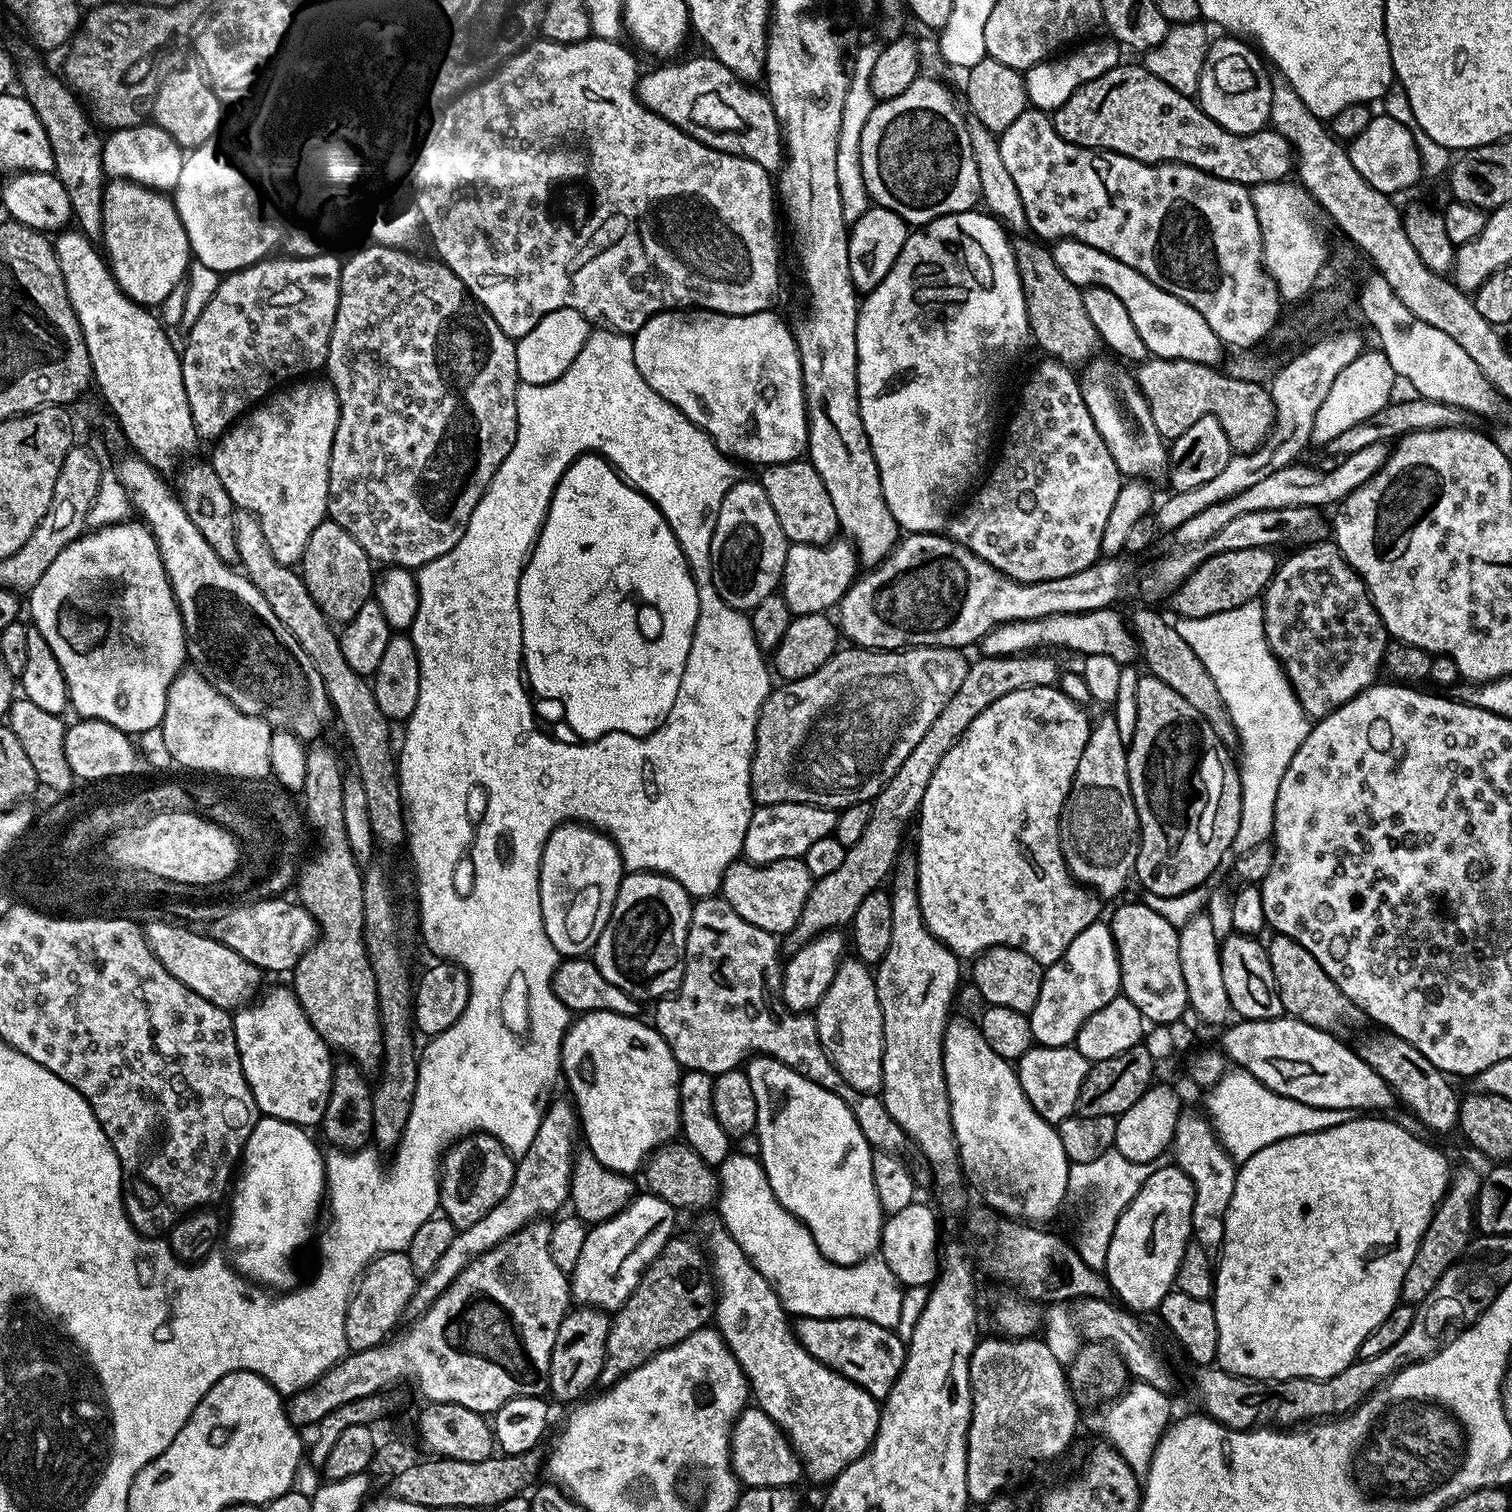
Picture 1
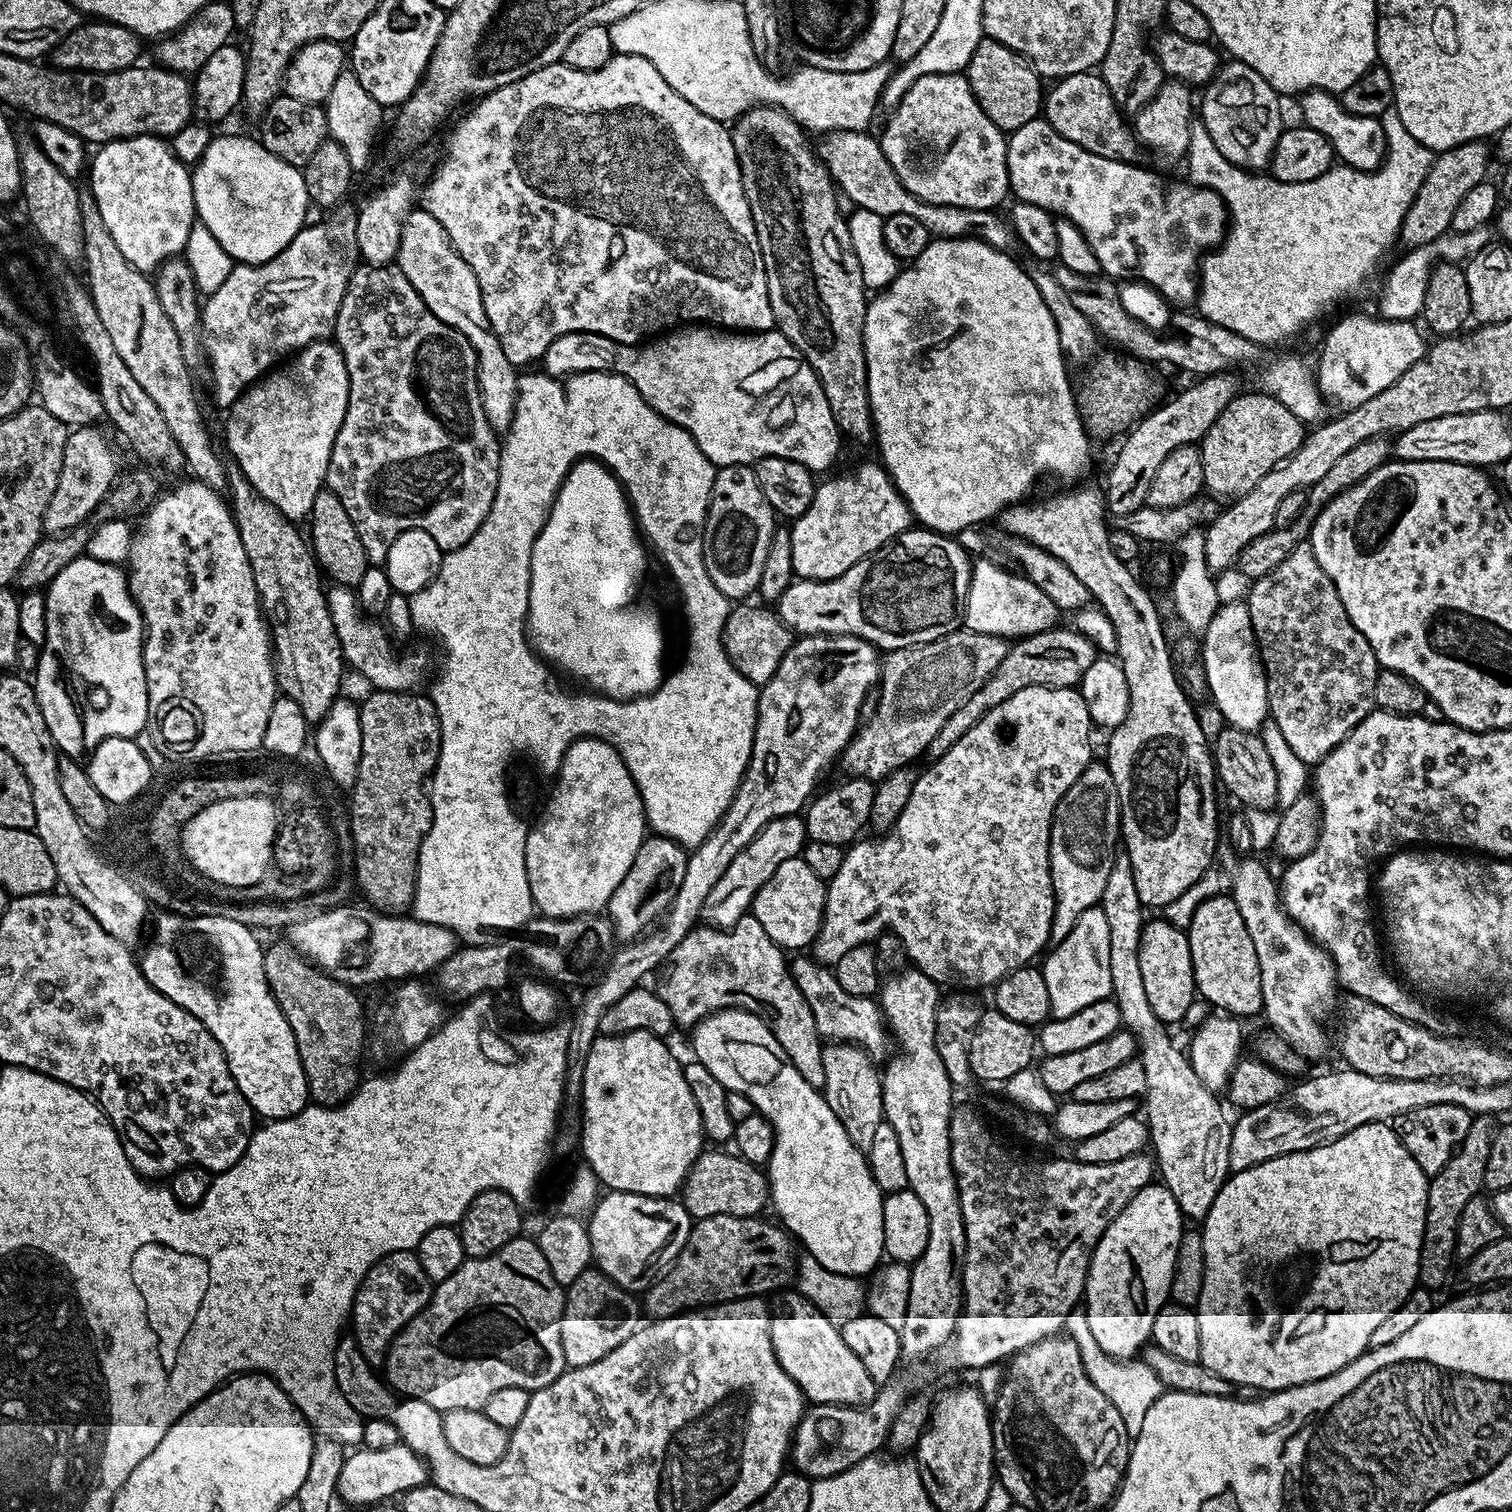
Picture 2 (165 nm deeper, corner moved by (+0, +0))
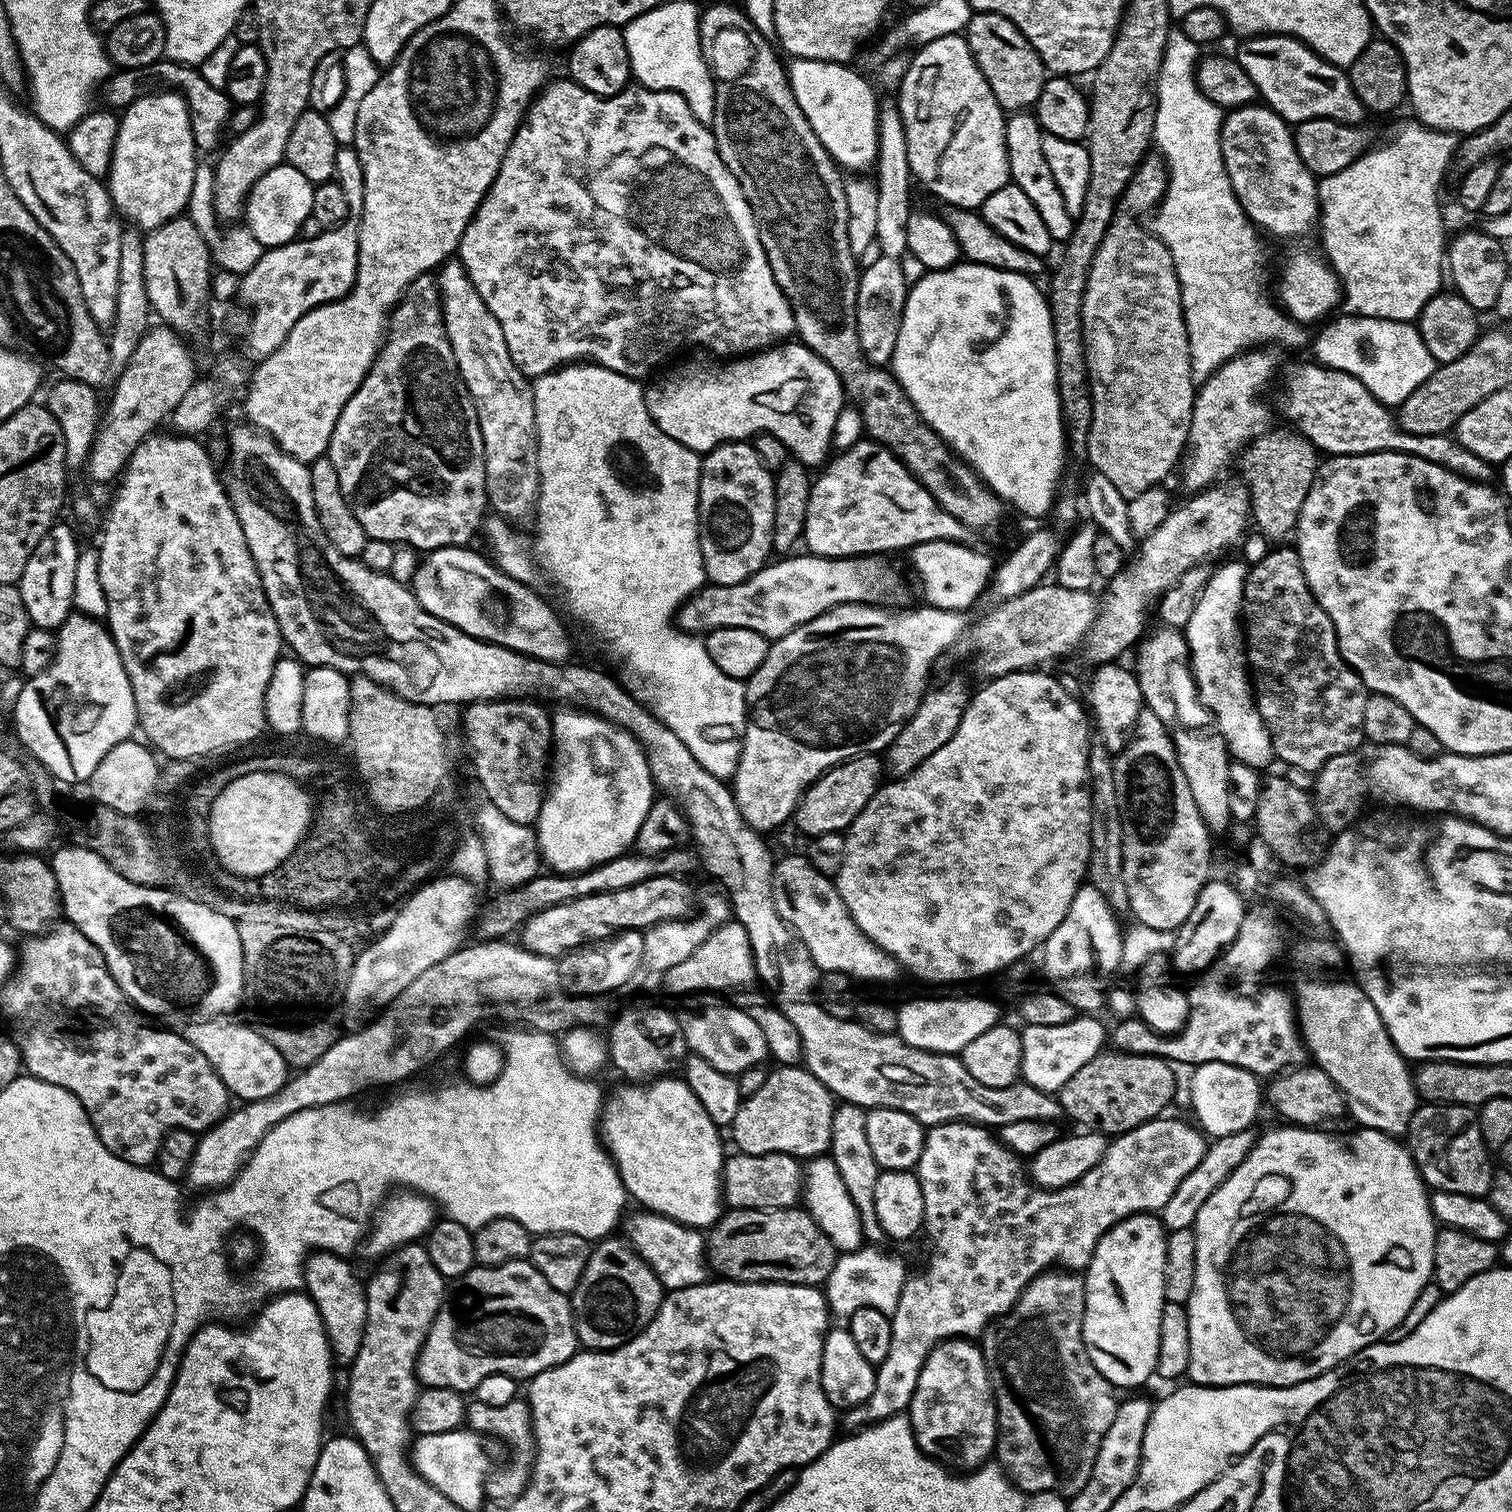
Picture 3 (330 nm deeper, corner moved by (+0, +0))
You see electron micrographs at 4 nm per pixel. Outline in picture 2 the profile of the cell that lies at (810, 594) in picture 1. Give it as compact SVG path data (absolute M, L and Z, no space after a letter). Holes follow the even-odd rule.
M879 463L864 464L845 476L836 476L833 480L821 483L816 489L810 506L795 517L790 524L790 555L794 557L794 570L801 580L829 580L838 578L850 570L864 556L876 552L891 540L908 531L914 517L904 497L892 485L891 478Z

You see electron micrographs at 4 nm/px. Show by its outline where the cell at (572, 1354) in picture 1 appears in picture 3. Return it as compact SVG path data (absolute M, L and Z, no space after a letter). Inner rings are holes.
M605 1238L595 1245L586 1262L586 1270L578 1286L570 1293L572 1321L576 1324L577 1341L588 1350L607 1350L630 1342L656 1316L666 1289L650 1266L623 1239Z

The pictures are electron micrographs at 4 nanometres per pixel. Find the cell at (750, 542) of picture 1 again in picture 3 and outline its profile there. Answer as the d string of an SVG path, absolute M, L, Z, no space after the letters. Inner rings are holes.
M725 442L703 457L700 466L700 549L705 577L712 584L737 584L764 567L772 552L775 493L773 473L758 458L751 443Z

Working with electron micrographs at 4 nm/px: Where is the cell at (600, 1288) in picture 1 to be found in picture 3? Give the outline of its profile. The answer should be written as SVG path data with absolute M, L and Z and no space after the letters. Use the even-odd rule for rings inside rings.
M636 1210L623 1221L622 1232L627 1243L654 1270L665 1289L698 1286L709 1279L710 1269L706 1263L706 1240L695 1228L687 1228L676 1220L659 1216L651 1210ZM629 1219L629 1220L628 1220ZM628 1220L628 1221L627 1221ZM628 1235L628 1236L627 1236Z

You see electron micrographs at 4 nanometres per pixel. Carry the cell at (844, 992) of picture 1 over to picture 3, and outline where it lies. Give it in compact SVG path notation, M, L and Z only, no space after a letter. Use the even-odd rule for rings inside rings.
M843 1102L836 1104L832 1119L832 1146L830 1155L838 1166L838 1174L842 1174L842 1182L846 1184L846 1194L854 1202L860 1215L860 1224L864 1227L864 1239L868 1242L880 1242L885 1239L882 1226L874 1210L874 1182L881 1174L881 1169L874 1162L874 1154L870 1154L870 1141L866 1139L865 1109L856 1104Z

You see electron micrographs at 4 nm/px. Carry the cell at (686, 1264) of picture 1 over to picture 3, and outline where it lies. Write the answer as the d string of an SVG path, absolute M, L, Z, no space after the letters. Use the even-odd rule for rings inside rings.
M803 1207L767 1208L766 1210L725 1211L706 1232L706 1263L717 1277L736 1280L739 1284L810 1284L820 1286L834 1270L838 1253L818 1226L818 1222Z

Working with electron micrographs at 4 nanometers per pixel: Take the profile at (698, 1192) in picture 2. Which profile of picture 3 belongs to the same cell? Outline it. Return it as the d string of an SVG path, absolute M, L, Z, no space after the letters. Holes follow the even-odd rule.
M737 1151L724 1161L720 1173L722 1200L729 1209L766 1210L767 1208L794 1208L802 1196L804 1173L797 1157L790 1154L746 1154Z

